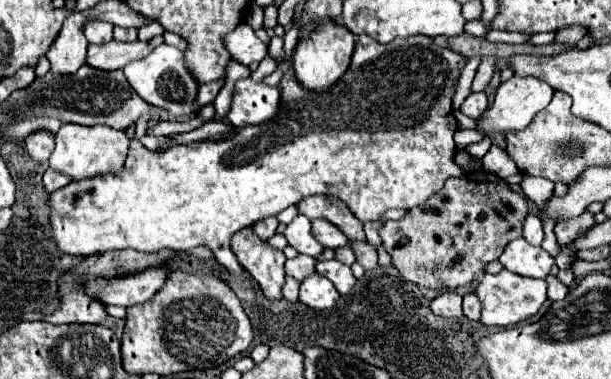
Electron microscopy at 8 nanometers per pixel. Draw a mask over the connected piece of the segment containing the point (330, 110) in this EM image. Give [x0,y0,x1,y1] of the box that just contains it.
[51,36,465,296]

